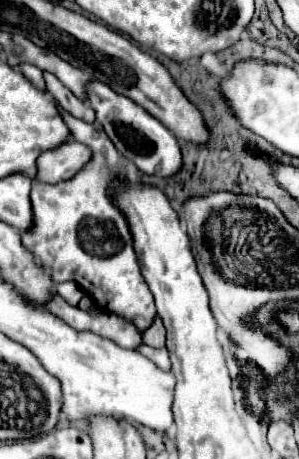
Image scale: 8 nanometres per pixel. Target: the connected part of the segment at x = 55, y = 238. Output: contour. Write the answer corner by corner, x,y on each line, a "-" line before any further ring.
58,103
56,107
62,119
66,119
70,133
96,153
92,155
94,161
90,159
70,181
60,181
56,185
32,183
30,201
34,207
34,229
20,235
22,245
38,257
44,269
48,269
54,285
64,281
78,283
102,311
114,311
132,319
136,327
144,331
156,315
154,299
140,275
128,223
106,195
110,179
126,175
126,171
118,165
118,151
98,123
84,123
64,113

